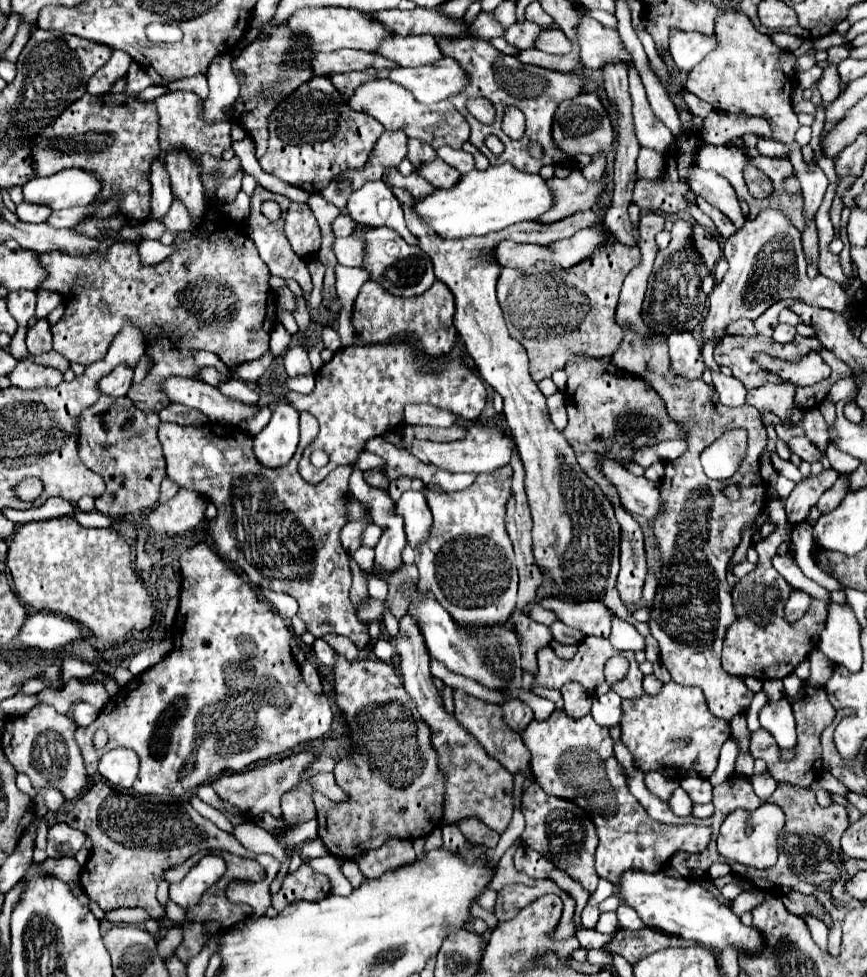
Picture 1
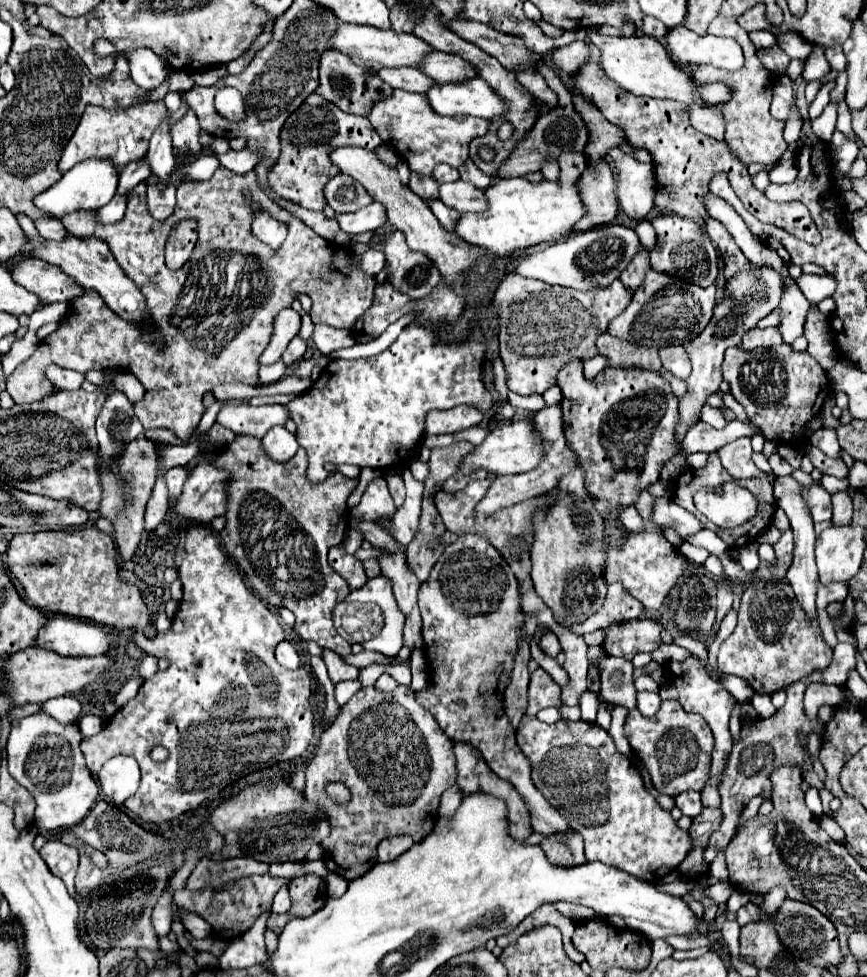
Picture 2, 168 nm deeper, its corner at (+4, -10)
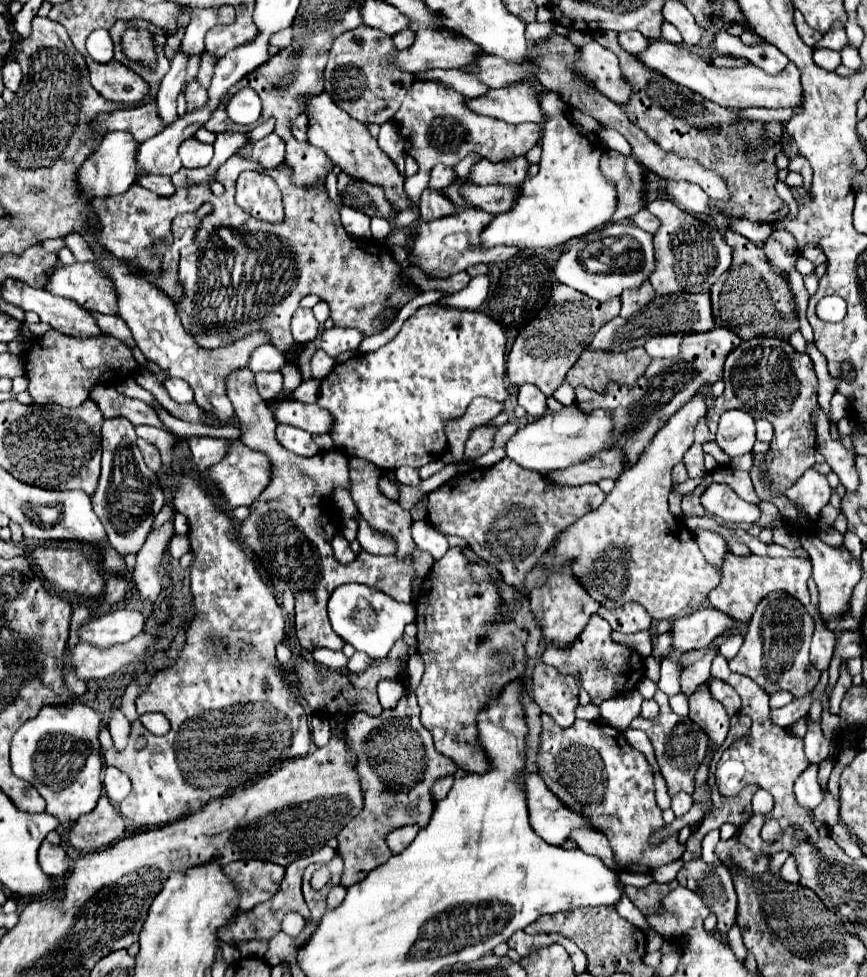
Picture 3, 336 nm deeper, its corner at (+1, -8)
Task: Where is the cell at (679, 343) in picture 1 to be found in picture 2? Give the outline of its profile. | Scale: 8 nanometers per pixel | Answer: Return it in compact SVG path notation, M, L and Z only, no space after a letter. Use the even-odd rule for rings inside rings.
M677 345L677 347L665 347L665 349L659 349L659 357L661 357L661 363L667 371L671 371L675 377L679 379L687 379L691 375L691 363L689 363L689 355L685 351L683 345Z

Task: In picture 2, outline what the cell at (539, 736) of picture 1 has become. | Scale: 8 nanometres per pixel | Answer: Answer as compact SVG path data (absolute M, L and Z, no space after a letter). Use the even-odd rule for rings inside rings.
M525 715L517 729L517 745L531 761L531 779L535 787L567 819L567 823L583 835L587 861L601 861L611 867L621 867L621 871L629 871L629 875L637 875L637 879L659 883L667 873L675 871L693 849L695 841L689 831L679 829L671 813L661 809L655 797L647 793L637 769L615 749L611 735L597 723L559 719L557 723L547 725L537 717Z

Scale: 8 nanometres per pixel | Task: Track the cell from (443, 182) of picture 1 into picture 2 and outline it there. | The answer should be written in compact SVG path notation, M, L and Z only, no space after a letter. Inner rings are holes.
M453 181L439 185L439 199L447 205L457 209L459 213L465 211L485 211L485 197L481 189L469 185L467 181Z

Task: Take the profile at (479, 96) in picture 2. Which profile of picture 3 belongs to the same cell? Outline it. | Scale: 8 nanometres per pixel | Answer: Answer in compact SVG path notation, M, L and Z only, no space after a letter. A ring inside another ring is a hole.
M524 83L510 85L508 89L490 89L488 97L478 97L476 101L470 99L468 107L476 113L484 113L512 125L520 125L526 121L546 121L546 115L538 101L538 91Z

